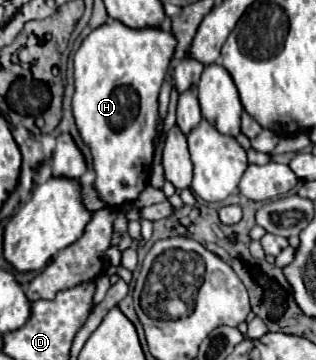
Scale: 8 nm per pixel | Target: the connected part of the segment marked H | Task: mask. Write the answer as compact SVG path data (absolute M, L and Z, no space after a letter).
M109 19L107 25L91 31L75 53L75 93L71 113L81 139L91 149L95 169L95 191L101 201L113 209L133 203L149 183L153 161L153 139L159 125L159 89L165 79L169 61L175 51L175 37L163 29L129 29L123 23Z

